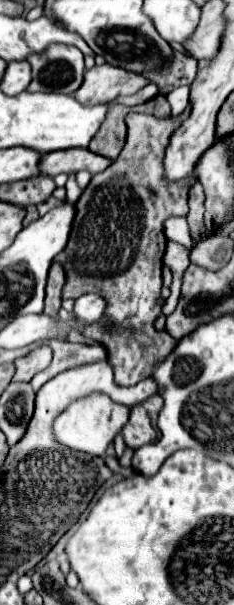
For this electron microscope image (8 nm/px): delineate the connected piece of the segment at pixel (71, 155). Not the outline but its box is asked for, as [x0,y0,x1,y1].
[39,148,111,178]

